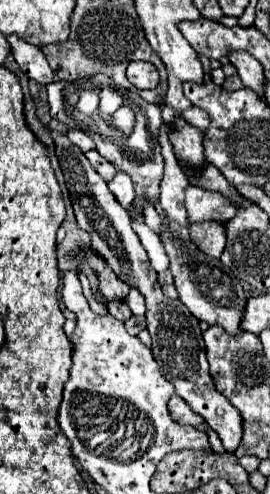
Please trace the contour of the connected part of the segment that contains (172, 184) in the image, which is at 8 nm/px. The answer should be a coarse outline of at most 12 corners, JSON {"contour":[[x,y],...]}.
{"contour":[[160,126],[164,176],[160,208],[168,218],[188,226],[184,190],[188,178],[180,170],[168,140]]}

